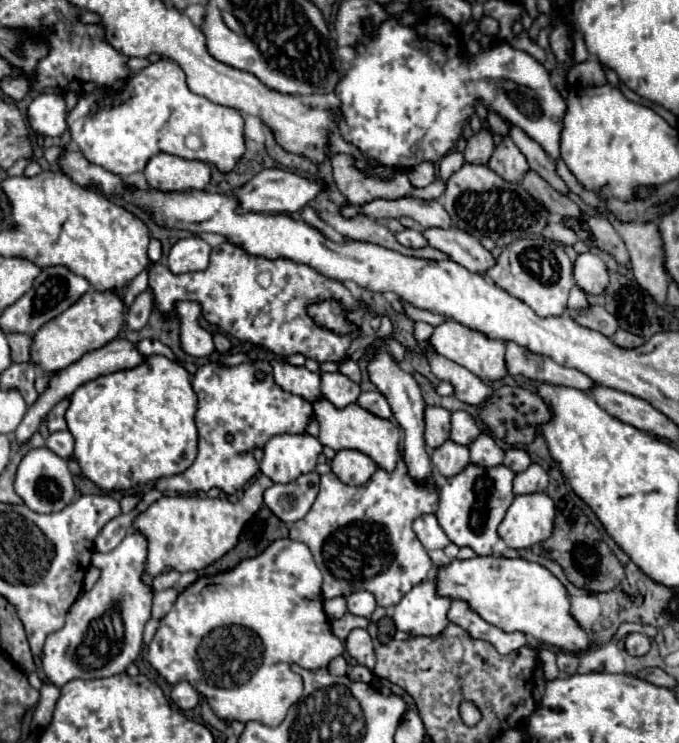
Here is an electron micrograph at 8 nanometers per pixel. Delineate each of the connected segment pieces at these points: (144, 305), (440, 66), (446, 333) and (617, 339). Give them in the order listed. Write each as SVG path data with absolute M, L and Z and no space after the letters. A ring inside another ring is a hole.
M143 292L135 298L135 302L131 304L129 312L127 312L127 318L125 318L125 326L129 330L141 330L147 320L149 320L149 314L153 310L153 302L151 302L151 294L149 292Z
M427 16L425 20L403 26L397 18L387 18L365 44L357 44L355 58L347 74L339 80L335 96L341 100L335 110L335 124L339 134L353 144L365 158L371 158L391 170L411 170L421 162L439 162L451 152L463 134L463 126L475 112L475 104L485 104L487 110L497 112L511 126L521 128L531 140L551 156L559 158L559 136L561 136L561 114L565 114L565 100L551 84L549 72L533 56L523 50L515 50L507 42L497 42L487 50L467 56L457 44L459 36L453 32L455 26L443 16ZM505 80L525 88L509 88Z
M445 320L441 326L435 328L429 342L437 350L437 354L457 362L459 366L465 366L469 372L473 372L483 382L495 382L495 380L501 380L507 376L505 342L503 340L491 340L491 338L483 336L481 332L475 332L455 320Z
M617 330L611 338L619 348L639 348L643 344L643 338L641 336L635 336L631 332L625 332L625 330Z

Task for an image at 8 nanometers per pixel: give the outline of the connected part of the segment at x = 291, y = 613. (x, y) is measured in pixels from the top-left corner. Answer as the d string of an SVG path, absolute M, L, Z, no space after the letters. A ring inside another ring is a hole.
M281 538L277 542L273 542L273 546L269 546L269 550L265 550L265 554L257 556L257 558L249 558L245 562L239 562L233 570L227 570L227 572L221 572L217 576L209 576L209 578L199 578L193 586L185 588L173 610L161 620L159 624L159 630L153 638L153 642L147 645L147 660L149 664L169 682L169 684L177 684L177 682L189 682L197 692L201 692L211 710L223 718L225 722L233 722L233 720L239 720L239 722L261 722L265 726L279 726L287 714L287 710L301 698L303 694L303 684L293 684L293 672L291 672L291 664L299 664L301 668L309 668L309 670L319 670L319 668L327 668L329 662L337 656L343 654L345 646L339 638L333 636L331 632L331 626L329 626L329 620L323 612L323 596L321 596L321 572L317 568L317 564L313 562L313 556L311 556L311 550L301 544L301 542L293 542L289 538Z

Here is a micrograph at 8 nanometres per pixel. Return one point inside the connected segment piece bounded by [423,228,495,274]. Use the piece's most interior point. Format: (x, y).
(462, 248)

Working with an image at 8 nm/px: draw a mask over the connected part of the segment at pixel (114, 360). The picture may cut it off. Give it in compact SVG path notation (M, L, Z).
M115 338L115 340L111 340L109 344L105 344L103 348L85 354L79 362L67 366L65 370L57 372L55 376L49 376L49 382L51 382L51 384L49 384L47 392L39 396L39 400L29 408L29 412L25 414L25 418L21 420L21 424L17 426L17 430L15 430L15 442L17 442L19 446L25 444L25 442L29 442L31 436L37 432L37 428L39 428L43 416L47 416L47 412L49 412L61 398L71 396L81 384L91 382L93 378L99 378L99 376L113 374L113 372L117 372L117 370L131 370L131 368L139 366L143 360L145 360L145 354L141 354L141 352L137 350L137 344L133 344L133 342L129 342L129 340L123 340L123 338Z

